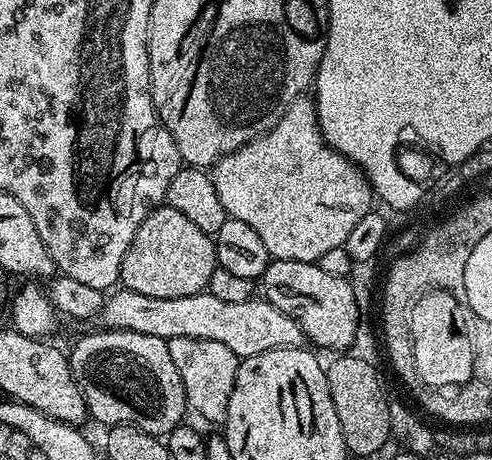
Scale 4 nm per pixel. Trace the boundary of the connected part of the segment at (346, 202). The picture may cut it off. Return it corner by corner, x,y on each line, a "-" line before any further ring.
311,99
293,102
285,116
270,131
237,151
222,154
213,166
213,178
217,196
228,218
249,223
249,227
261,235
261,243
265,243
268,258
276,261
319,262
325,251
346,246
349,231
357,227
357,219
373,209
371,182
359,166
323,140
323,132
319,129
319,120
315,114
315,102

